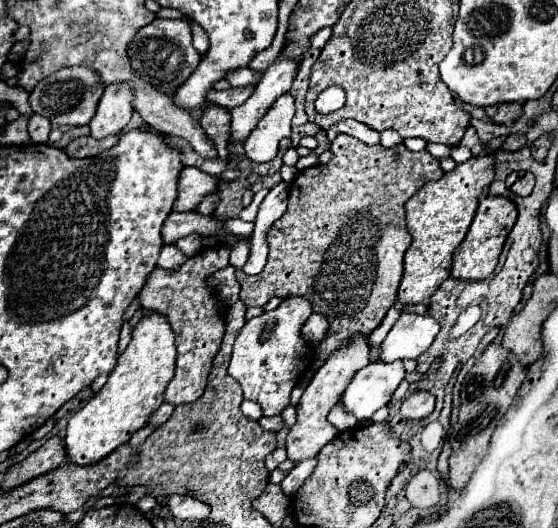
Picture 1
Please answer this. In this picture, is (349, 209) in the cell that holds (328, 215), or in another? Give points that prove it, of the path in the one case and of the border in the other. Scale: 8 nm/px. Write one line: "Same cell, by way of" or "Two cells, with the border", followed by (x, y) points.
Same cell, by way of (338, 210)

